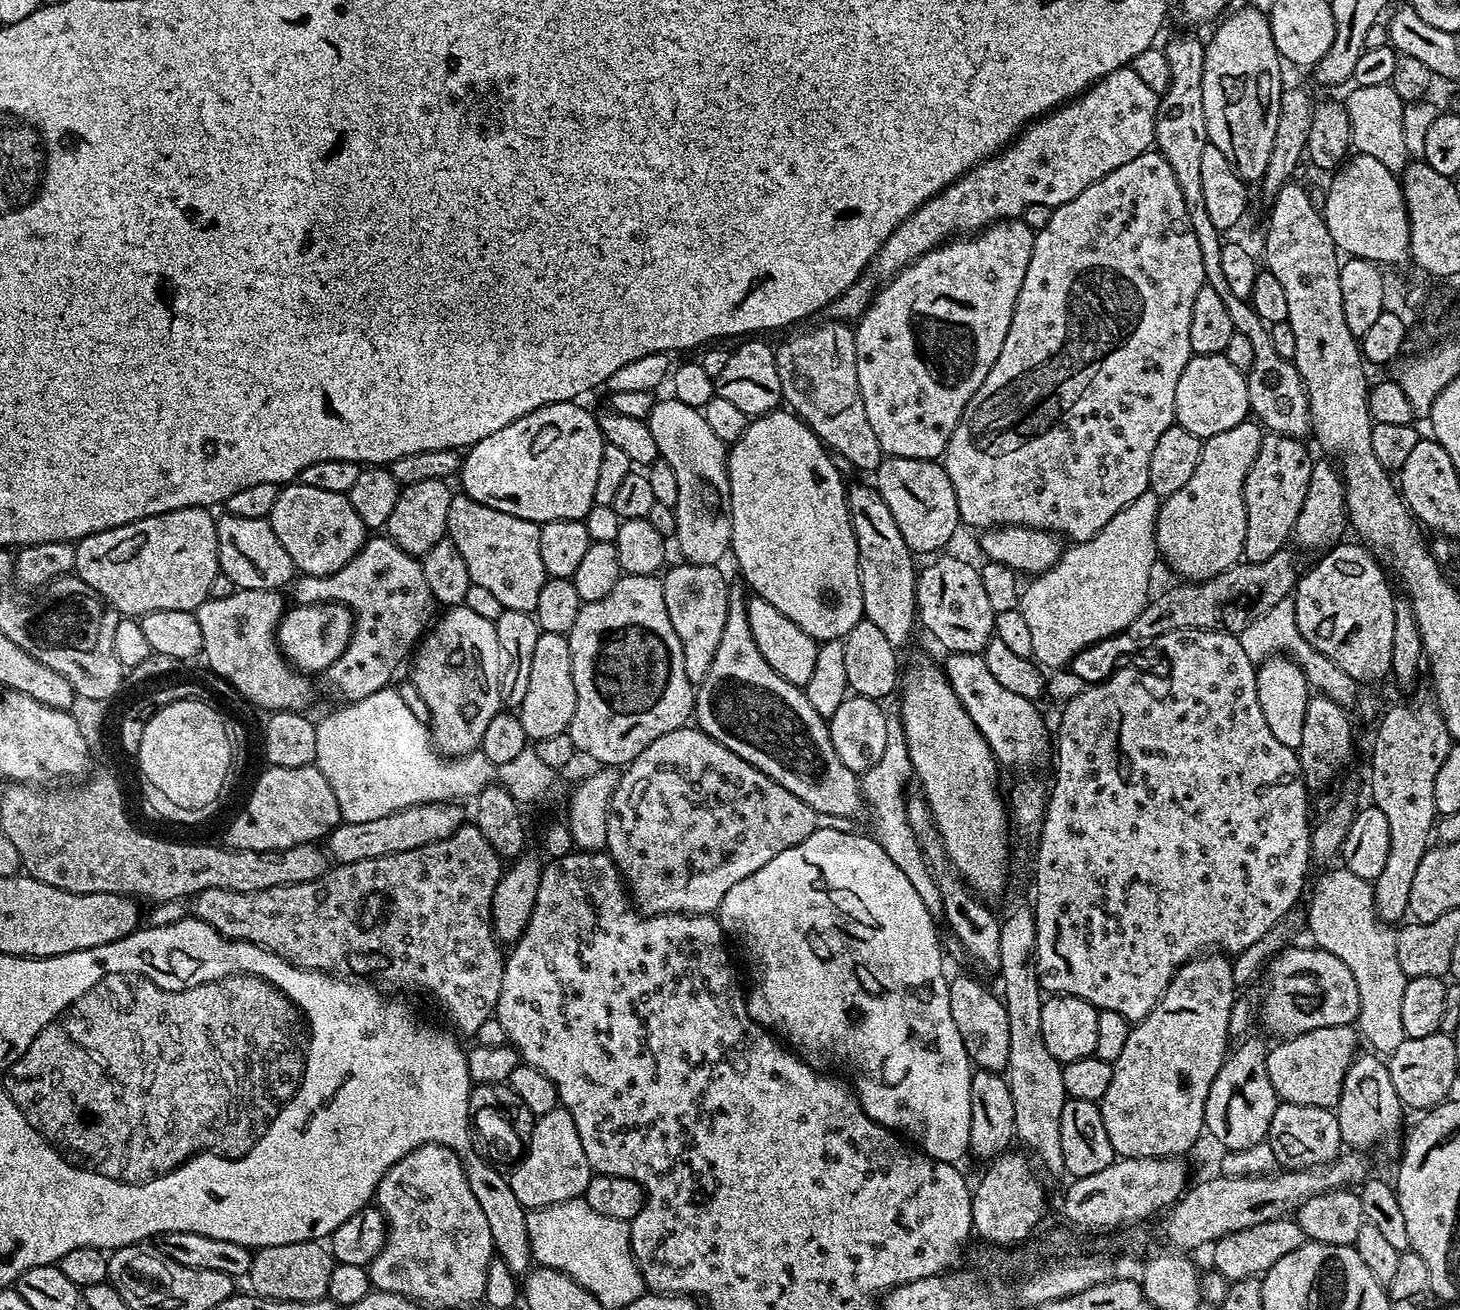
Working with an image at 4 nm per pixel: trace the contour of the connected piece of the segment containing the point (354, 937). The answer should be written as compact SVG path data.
M466 822L445 840L418 846L418 850L406 850L382 858L370 858L366 862L336 864L329 867L328 872L322 874L322 878L314 878L314 882L298 882L294 886L270 886L270 890L254 890L253 892L218 890L217 888L202 890L191 901L190 908L195 919L206 922L228 940L245 940L251 944L257 944L258 947L264 948L267 952L278 954L286 962L299 968L329 974L347 974L352 978L377 976L381 980L381 982L379 981L381 985L389 984L392 988L409 988L412 992L425 992L426 995L436 999L437 1006L448 1015L449 1022L447 1021L447 1023L457 1033L465 1032L468 1038L472 1038L475 1037L478 1026L494 1016L498 994L502 994L502 974L504 973L506 952L501 941L496 939L496 931L492 928L494 886L498 886L502 875L500 864L502 864L502 857L496 853L494 846L490 846L490 842L486 842L486 838L482 838L482 830L478 830L475 823Z

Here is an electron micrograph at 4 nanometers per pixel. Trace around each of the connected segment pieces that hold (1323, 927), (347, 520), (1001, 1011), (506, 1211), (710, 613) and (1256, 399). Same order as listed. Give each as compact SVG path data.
M1340 866L1322 875L1314 886L1308 926L1313 943L1349 967L1359 996L1356 1026L1374 1052L1389 1056L1407 1039L1402 1023L1402 999L1409 977L1398 963L1396 932L1376 915L1373 883Z
M289 482L277 491L274 508L270 510L267 520L274 534L278 534L278 542L282 542L286 554L290 554L297 573L306 576L329 576L342 570L342 566L346 566L346 562L350 562L350 558L354 558L354 554L362 550L364 541L370 536L369 528L362 522L362 518L358 518L358 513L354 506L350 506L347 495L330 494L330 490L317 490L314 486L299 482Z
M953 975L948 982L948 993L950 1014L954 1017L954 1026L958 1026L958 1034L962 1034L968 1059L977 1069L1003 1073L1010 1058L1010 1018L1006 1018L1003 999L972 976Z
M472 1154L464 1159L464 1173L470 1182L470 1190L474 1190L474 1198L478 1198L478 1206L482 1206L482 1214L486 1214L486 1222L490 1222L490 1234L499 1259L506 1262L511 1272L523 1274L528 1267L533 1267L530 1238L526 1234L526 1218L528 1212L518 1202L514 1190L510 1186L508 1176L497 1165L489 1164Z
M679 563L672 569L669 567L662 576L666 614L670 614L674 634L678 634L678 642L682 642L682 662L686 666L686 678L690 678L694 686L698 686L706 678L710 662L714 662L718 642L722 642L722 626L726 626L730 584L729 581L724 581L717 565Z
M1188 36L1172 39L1163 47L1170 64L1171 84L1161 93L1159 106L1156 108L1155 147L1170 164L1171 170L1182 189L1185 199L1187 218L1198 239L1202 251L1202 264L1205 283L1216 290L1229 311L1233 331L1246 335L1253 347L1254 359L1247 375L1248 404L1251 413L1265 429L1275 435L1303 439L1311 431L1308 395L1305 392L1301 376L1293 361L1278 354L1270 342L1269 327L1262 322L1248 300L1238 298L1231 293L1222 269L1222 248L1224 245L1219 228L1214 226L1207 216L1206 202L1202 193L1202 153L1208 145L1206 134L1206 116L1202 101L1202 70L1205 68L1205 43Z

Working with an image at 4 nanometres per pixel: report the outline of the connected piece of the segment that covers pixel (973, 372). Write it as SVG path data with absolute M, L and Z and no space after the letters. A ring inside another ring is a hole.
M1020 218L1000 220L997 224L989 224L987 228L975 234L953 238L938 248L931 248L914 263L908 264L901 272L896 273L873 295L872 303L854 326L858 386L862 390L862 402L866 402L866 418L870 418L870 426L878 438L878 446L885 454L915 460L936 460L943 457L946 446L950 442L950 434L954 434L954 426L958 426L962 418L962 410L966 410L966 402L974 398L978 386L986 382L986 374L990 374L990 366L994 366L994 362L998 362L998 354L1002 354L1002 342L1006 342L1006 330L1010 330L1010 318L1014 318L1018 290L1022 290L1022 278L1026 278L1026 266L1030 266L1030 254L1034 250L1035 241L1036 232Z

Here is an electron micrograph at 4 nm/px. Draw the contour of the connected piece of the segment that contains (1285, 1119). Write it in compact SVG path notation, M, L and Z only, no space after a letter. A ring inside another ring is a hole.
M1280 1102L1274 1110L1274 1122L1270 1122L1266 1142L1270 1150L1274 1150L1274 1158L1281 1169L1295 1170L1332 1163L1341 1155L1344 1139L1338 1130L1338 1118L1333 1109Z

